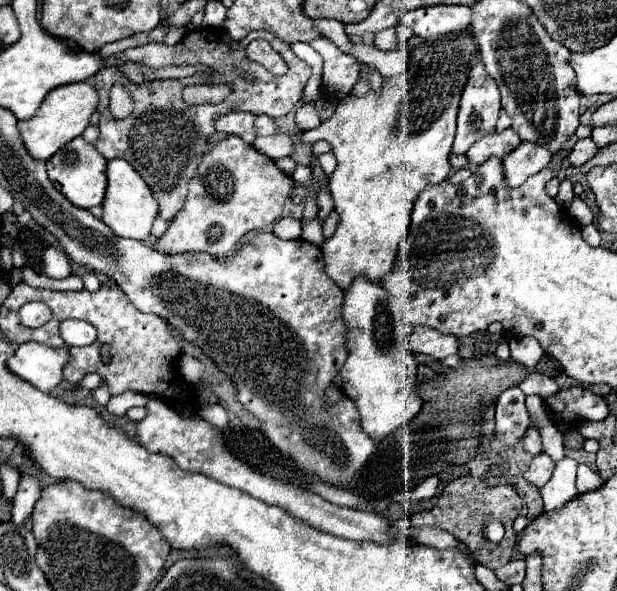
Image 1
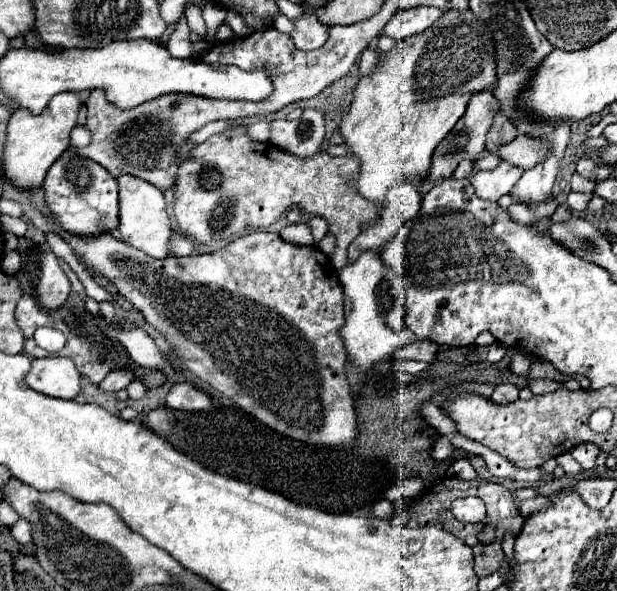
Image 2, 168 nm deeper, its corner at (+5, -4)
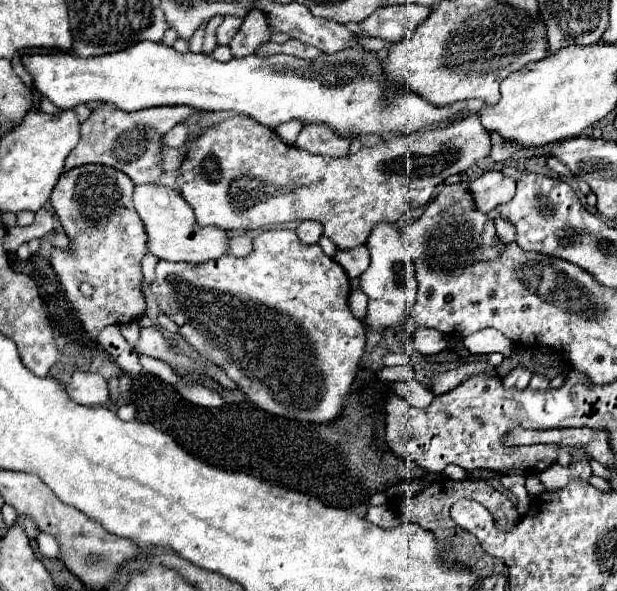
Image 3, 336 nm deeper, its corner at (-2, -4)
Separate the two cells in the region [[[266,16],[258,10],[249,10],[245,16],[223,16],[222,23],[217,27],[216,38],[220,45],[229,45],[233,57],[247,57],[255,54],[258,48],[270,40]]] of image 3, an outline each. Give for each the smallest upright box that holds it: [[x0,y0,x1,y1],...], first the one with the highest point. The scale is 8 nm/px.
[[229,10,270,57],[216,15,244,45]]

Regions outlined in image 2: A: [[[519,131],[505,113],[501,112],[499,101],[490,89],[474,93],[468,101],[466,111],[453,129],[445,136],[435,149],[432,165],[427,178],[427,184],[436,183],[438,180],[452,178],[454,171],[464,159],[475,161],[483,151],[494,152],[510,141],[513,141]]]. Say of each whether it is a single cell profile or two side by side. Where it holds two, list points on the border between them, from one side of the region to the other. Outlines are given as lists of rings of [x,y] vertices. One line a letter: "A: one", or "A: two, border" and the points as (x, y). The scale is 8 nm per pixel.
A: two, border (500, 112), (494, 117), (486, 133), (486, 148)

